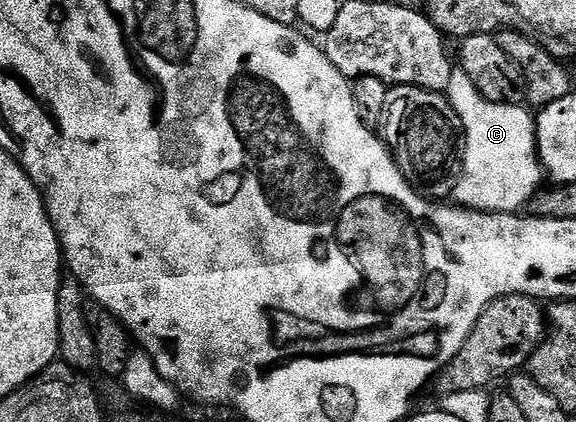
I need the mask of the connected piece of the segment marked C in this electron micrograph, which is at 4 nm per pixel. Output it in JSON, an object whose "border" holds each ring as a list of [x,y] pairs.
{"border":[[[458,68],[452,69],[451,79],[445,91],[451,107],[457,112],[462,137],[465,139],[465,149],[462,151],[463,172],[455,186],[454,201],[460,207],[478,210],[480,212],[519,212],[530,203],[540,185],[539,174],[541,165],[536,151],[536,123],[530,109],[522,110],[522,105],[506,106],[500,102],[490,102],[483,98],[481,92],[465,76],[465,72]]]}

